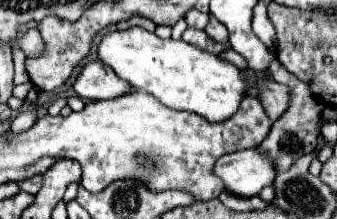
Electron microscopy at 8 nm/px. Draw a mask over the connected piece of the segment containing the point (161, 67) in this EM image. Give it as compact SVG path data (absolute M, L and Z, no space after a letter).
M143 27L107 33L99 45L99 59L121 79L129 81L133 89L151 93L171 109L197 113L211 123L227 121L237 113L251 87L249 79L233 63L183 39L159 39Z

